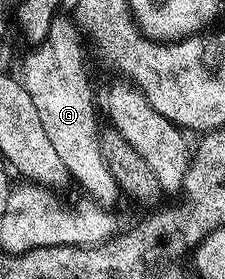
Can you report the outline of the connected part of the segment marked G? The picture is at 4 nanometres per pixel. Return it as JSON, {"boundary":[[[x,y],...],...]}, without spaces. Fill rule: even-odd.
{"boundary":[[[66,16],[56,17],[46,39],[30,50],[24,62],[22,83],[69,177],[75,183],[77,181],[98,205],[106,208],[114,205],[122,193],[102,157],[100,125],[96,120],[92,88],[84,68],[80,32],[77,25],[69,20]]]}

